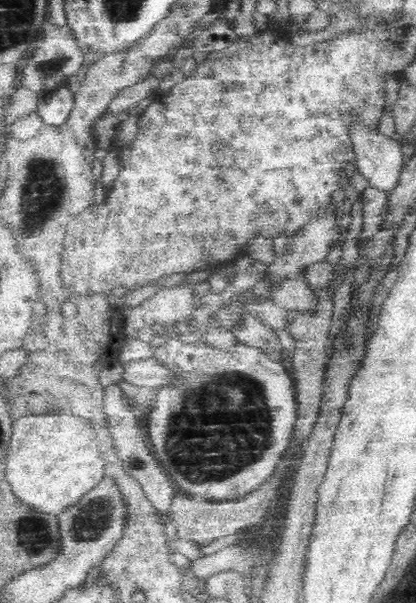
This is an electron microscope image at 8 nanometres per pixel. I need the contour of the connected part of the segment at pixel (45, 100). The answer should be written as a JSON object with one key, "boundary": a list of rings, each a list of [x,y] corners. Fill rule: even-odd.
{"boundary":[[[63,83],[54,90],[39,93],[37,113],[50,126],[60,126],[68,120],[75,102],[75,89]]]}

